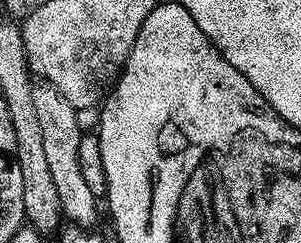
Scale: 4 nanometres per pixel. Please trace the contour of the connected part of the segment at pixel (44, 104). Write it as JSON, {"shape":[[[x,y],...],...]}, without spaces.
{"shape":[[[35,83],[32,87],[34,110],[41,126],[41,140],[45,147],[45,159],[49,163],[49,172],[53,174],[53,184],[57,186],[57,199],[61,199],[64,218],[72,225],[80,227],[94,226],[101,213],[100,198],[95,197],[84,180],[78,162],[78,151],[85,129],[79,126],[80,114],[69,105],[68,100],[48,83]]]}

